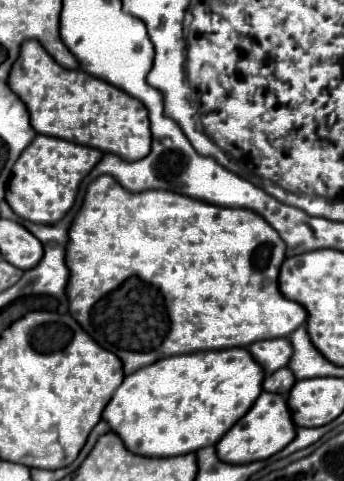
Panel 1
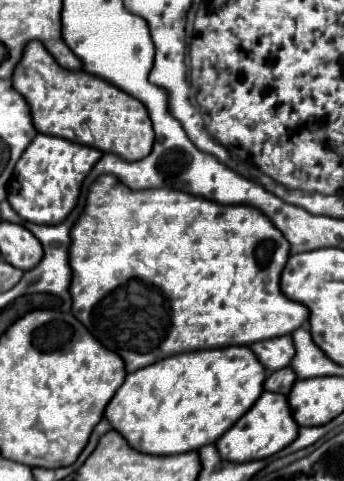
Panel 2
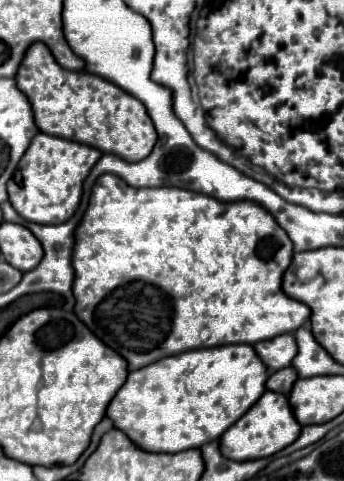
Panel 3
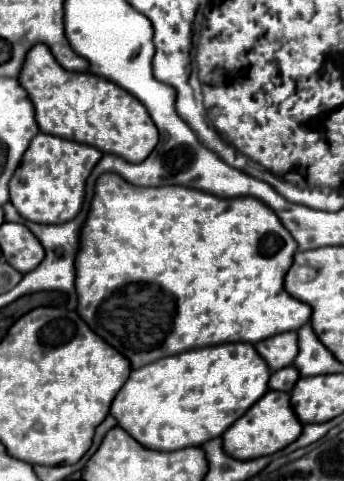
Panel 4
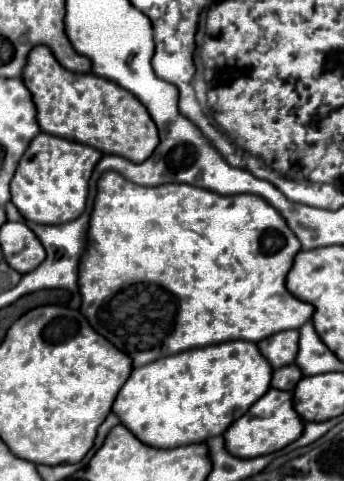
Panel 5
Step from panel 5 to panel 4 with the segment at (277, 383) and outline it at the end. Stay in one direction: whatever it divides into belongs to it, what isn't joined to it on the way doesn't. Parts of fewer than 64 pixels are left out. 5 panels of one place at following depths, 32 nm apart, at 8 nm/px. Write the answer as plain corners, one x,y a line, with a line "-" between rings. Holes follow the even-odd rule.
286,366
286,368
280,368
280,370
272,372
272,376
268,380
268,388
272,386
278,392
292,392
298,378
300,378
298,370
294,366

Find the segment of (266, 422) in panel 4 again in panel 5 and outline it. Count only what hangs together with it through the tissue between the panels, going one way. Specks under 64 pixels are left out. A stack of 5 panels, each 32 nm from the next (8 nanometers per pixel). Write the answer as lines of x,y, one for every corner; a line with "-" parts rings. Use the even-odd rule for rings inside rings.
270,388
242,418
238,418
224,432
224,442
232,456
236,454
238,458
256,458
282,450
284,446
300,438
302,430
304,430
304,422
300,420
300,416
296,416
296,410
292,408
292,394

